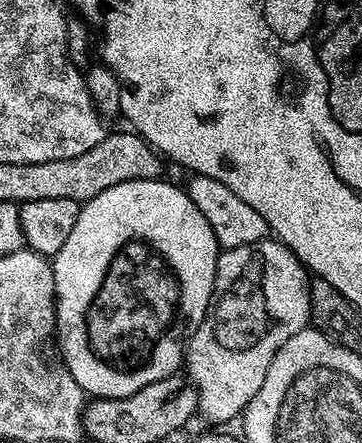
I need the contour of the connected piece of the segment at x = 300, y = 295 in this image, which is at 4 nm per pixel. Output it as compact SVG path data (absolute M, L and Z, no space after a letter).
M275 238L221 251L212 301L184 353L183 367L186 372L188 368L187 379L196 389L201 417L213 420L216 426L227 425L224 423L237 419L262 390L276 351L309 327L309 283L309 273L299 258Z

